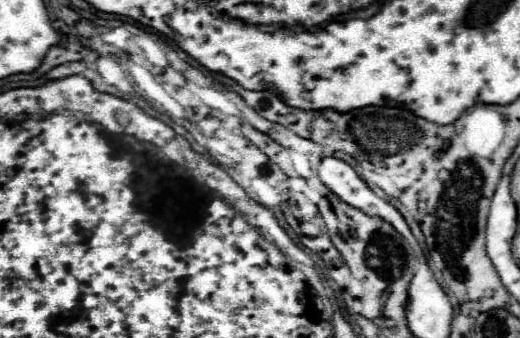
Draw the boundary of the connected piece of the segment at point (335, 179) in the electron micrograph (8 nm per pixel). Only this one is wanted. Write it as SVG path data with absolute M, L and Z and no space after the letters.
M325 157L319 167L319 179L333 191L341 201L351 207L357 207L369 217L381 217L391 223L409 243L413 249L419 249L417 239L411 235L403 215L385 199L377 197L365 181L355 173L355 169L335 157Z

